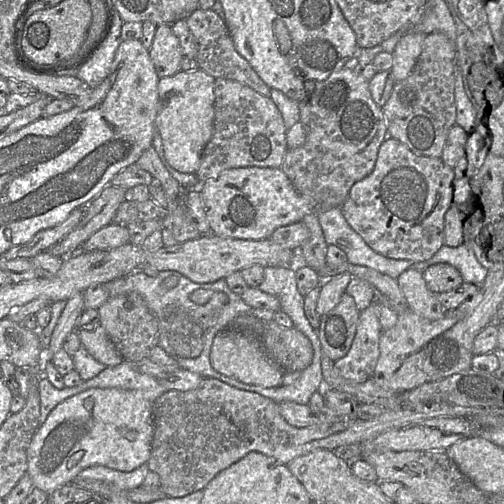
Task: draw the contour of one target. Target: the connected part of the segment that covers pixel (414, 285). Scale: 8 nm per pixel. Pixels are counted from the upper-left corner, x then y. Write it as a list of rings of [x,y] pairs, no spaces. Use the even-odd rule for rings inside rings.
[[[410,268],[402,272],[396,281],[410,310],[430,320],[444,315],[444,308],[427,288],[421,271]]]

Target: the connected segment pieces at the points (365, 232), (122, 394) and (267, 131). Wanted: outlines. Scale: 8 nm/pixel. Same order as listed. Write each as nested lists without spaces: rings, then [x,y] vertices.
[[[386,137],[373,171],[351,187],[341,211],[375,252],[391,259],[426,261],[444,245],[444,220],[453,203],[454,180],[453,168],[441,159],[418,156],[403,142]]]
[[[90,388],[59,403],[40,424],[27,449],[27,472],[35,488],[46,493],[71,484],[85,468],[101,465],[129,472],[150,458],[154,433],[153,402],[141,391],[119,388]]]
[[[215,78],[214,95],[213,134],[195,173],[199,182],[216,178],[232,168],[281,168],[288,148],[284,121],[275,103],[249,86],[225,78]]]

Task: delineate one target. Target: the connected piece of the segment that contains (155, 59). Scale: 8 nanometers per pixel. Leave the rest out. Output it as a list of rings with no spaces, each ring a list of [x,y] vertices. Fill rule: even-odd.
[[[172,25],[157,26],[149,55],[159,78],[173,76],[182,70],[183,53]]]

